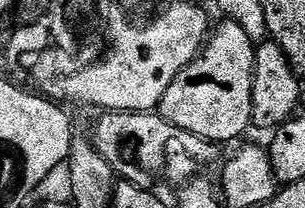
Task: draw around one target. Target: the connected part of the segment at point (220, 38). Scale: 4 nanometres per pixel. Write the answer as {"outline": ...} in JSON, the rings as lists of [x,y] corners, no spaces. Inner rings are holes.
{"outline":[[[236,22],[220,23],[212,29],[198,56],[169,84],[169,92],[165,92],[157,107],[169,124],[216,144],[231,142],[252,129],[256,47]]]}

